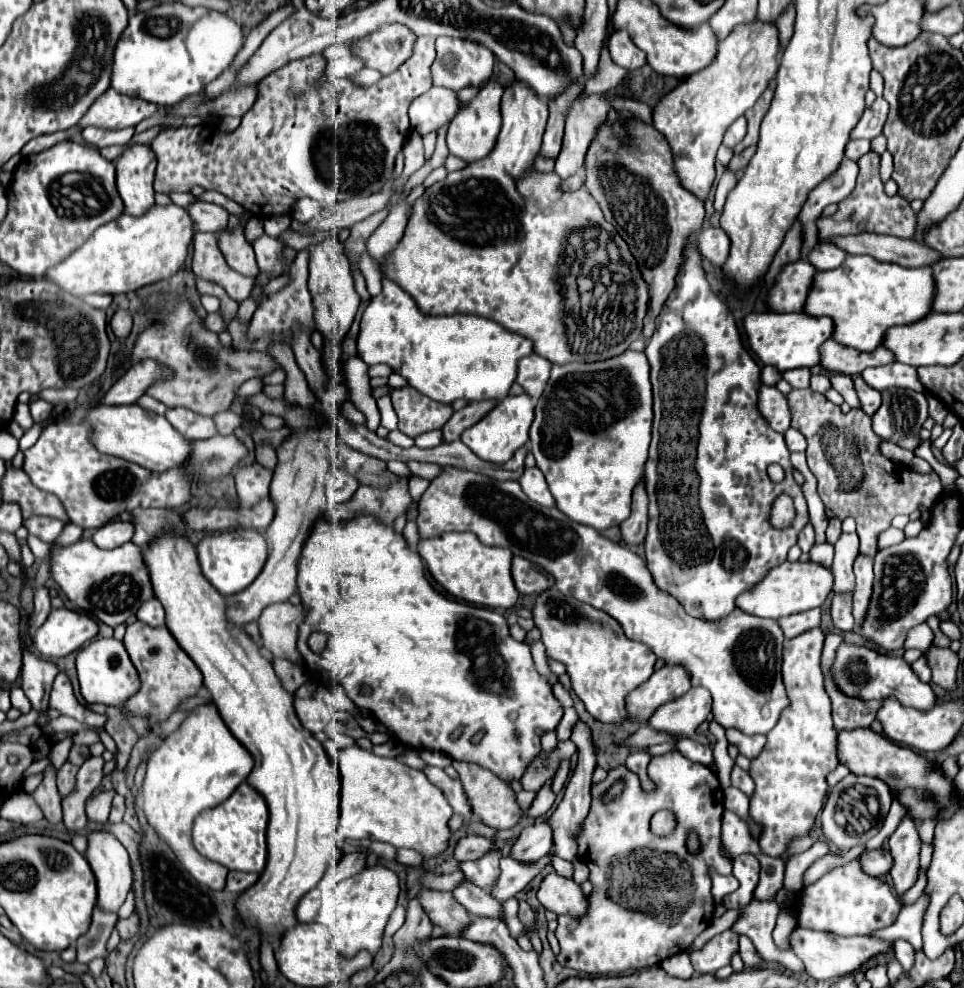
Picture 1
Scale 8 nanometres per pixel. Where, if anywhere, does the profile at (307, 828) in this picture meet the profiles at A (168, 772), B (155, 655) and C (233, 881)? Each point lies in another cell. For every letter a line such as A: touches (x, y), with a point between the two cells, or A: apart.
A: touches (235, 737)
B: touches (187, 655)
C: touches (248, 887)

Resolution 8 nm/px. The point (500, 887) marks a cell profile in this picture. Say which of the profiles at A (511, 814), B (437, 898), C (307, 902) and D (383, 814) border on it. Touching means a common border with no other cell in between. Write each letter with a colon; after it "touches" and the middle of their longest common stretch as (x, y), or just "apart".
A: apart
B: apart
C: apart
D: apart

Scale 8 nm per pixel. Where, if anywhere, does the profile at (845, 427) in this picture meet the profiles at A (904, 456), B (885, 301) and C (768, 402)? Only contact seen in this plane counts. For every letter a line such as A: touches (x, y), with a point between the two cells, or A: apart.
A: touches (890, 458)
B: apart
C: touches (788, 408)

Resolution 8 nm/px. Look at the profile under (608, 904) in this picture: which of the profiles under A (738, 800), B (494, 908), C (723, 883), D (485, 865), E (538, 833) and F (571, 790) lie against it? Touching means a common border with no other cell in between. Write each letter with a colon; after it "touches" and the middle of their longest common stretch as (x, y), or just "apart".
A: touches (723, 798)
B: apart
C: touches (711, 890)
D: apart
E: apart
F: touches (582, 821)

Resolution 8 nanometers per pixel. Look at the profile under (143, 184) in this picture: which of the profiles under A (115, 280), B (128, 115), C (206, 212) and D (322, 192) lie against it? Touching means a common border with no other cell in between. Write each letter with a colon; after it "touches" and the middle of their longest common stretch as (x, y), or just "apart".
A: touches (141, 214)
B: apart
C: apart
D: touches (155, 167)

